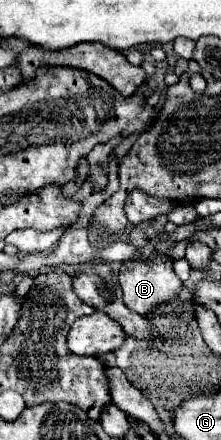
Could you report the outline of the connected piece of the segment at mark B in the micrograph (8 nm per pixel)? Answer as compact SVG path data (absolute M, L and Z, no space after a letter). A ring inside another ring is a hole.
M159 255L153 263L147 263L143 259L125 261L123 267L121 267L121 271L119 271L119 285L123 289L123 301L125 301L125 305L133 313L139 313L139 315L151 315L155 309L161 309L167 303L177 301L179 293L181 293L181 287L183 287L183 283L179 281L179 277L175 275L171 263L163 255Z

